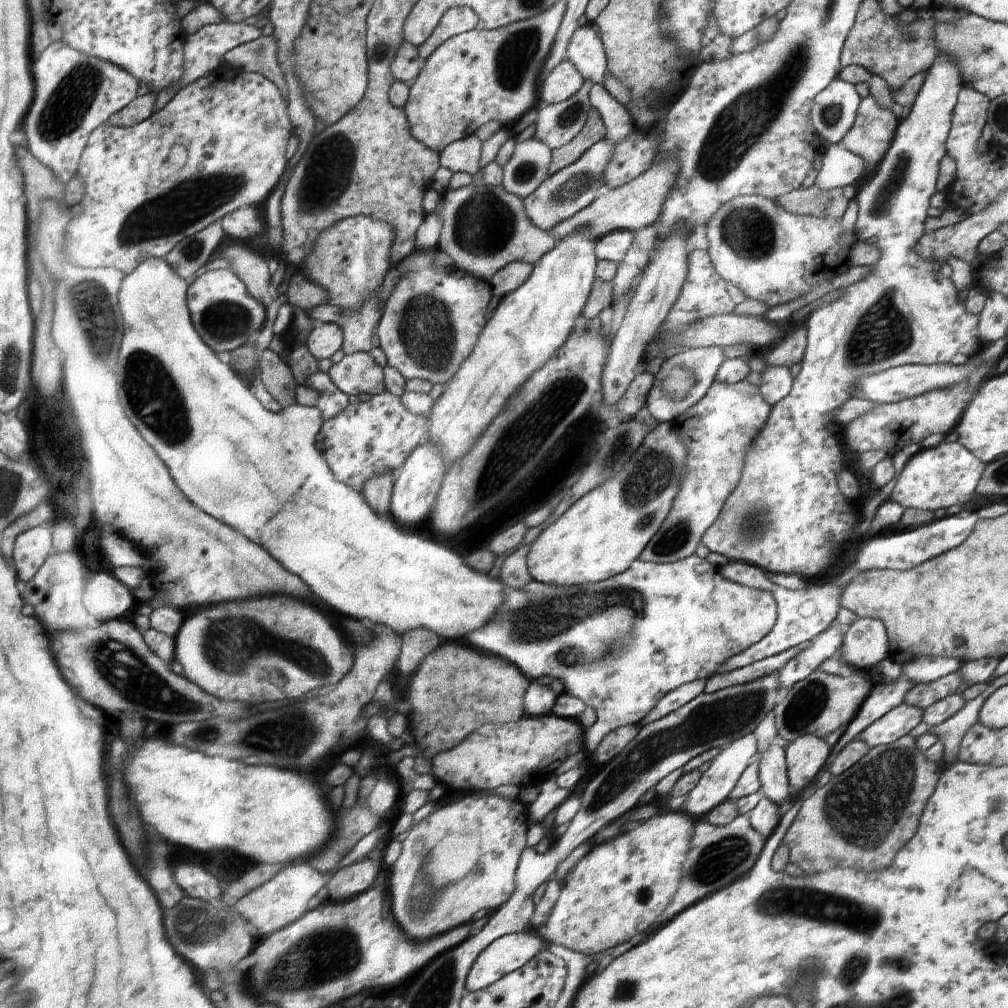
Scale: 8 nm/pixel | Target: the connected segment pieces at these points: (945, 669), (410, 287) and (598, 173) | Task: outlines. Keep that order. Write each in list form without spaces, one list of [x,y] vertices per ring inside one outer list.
[[[925,656],[904,663],[901,666],[901,674],[904,674],[906,680],[914,682],[914,685],[928,684],[928,682],[959,671],[960,668],[963,668],[964,663],[964,661],[956,660],[956,658]]]
[[[436,248],[414,251],[410,258],[406,258],[406,262],[399,262],[395,266],[404,272],[404,276],[383,303],[382,316],[375,328],[375,345],[386,354],[387,366],[396,368],[405,379],[428,380],[432,385],[452,380],[461,365],[472,356],[482,329],[485,328],[486,310],[493,289],[488,281],[466,274],[463,270],[436,270],[436,251]]]
[[[608,138],[598,141],[596,145],[588,150],[572,165],[559,170],[556,174],[548,176],[530,196],[525,200],[525,210],[534,226],[541,227],[548,233],[554,226],[560,225],[564,220],[573,217],[576,213],[592,205],[602,194],[608,192],[610,188],[606,186],[607,169],[613,164],[614,157],[617,156],[617,147],[610,144]]]

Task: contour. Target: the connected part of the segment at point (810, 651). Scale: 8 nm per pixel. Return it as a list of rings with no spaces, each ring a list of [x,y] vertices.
[[[833,623],[824,633],[820,633],[778,671],[780,690],[790,690],[797,682],[814,672],[824,660],[836,656],[842,646],[845,628]]]

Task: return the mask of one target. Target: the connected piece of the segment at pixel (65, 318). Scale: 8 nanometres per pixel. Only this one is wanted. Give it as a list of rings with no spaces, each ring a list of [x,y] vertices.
[[[54,200],[48,202],[44,212],[44,222],[40,226],[40,254],[44,256],[48,268],[58,278],[58,308],[56,308],[56,322],[54,322],[53,333],[58,346],[62,349],[65,359],[65,389],[70,399],[74,416],[80,424],[81,441],[88,466],[92,470],[90,478],[90,492],[96,500],[96,516],[98,520],[106,522],[105,525],[114,525],[122,530],[130,539],[138,544],[138,548],[145,552],[150,562],[158,562],[160,568],[153,574],[155,594],[146,604],[153,611],[159,608],[171,606],[178,608],[185,613],[206,608],[208,604],[218,602],[234,602],[234,600],[246,600],[250,596],[268,596],[269,594],[280,594],[299,598],[318,606],[320,610],[327,607],[317,595],[314,595],[310,586],[295,575],[293,571],[287,571],[281,562],[273,557],[259,543],[246,538],[245,534],[237,531],[233,526],[218,520],[214,515],[208,514],[205,510],[188,498],[181,486],[178,486],[172,470],[166,464],[165,458],[158,454],[158,451],[145,434],[126,412],[125,405],[121,401],[120,382],[118,382],[118,358],[120,358],[124,335],[126,334],[125,320],[122,316],[120,302],[120,291],[126,273],[116,267],[84,268],[70,262],[70,256],[66,254],[66,238],[68,238],[68,224],[72,220],[72,208],[66,200]]]

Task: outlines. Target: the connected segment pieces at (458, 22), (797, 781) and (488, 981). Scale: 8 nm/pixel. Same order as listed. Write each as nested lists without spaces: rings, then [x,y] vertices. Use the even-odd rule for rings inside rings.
[[[469,6],[454,7],[445,12],[445,16],[438,22],[438,26],[433,30],[432,36],[424,45],[417,46],[422,59],[426,59],[450,37],[456,37],[457,34],[468,32],[476,27],[478,16]]]
[[[804,734],[785,748],[788,780],[792,790],[802,792],[812,784],[829,757],[831,747],[823,737]]]
[[[536,931],[528,934],[506,933],[498,937],[474,961],[468,980],[465,981],[466,992],[488,988],[499,978],[532,961],[544,946],[545,942]]]

